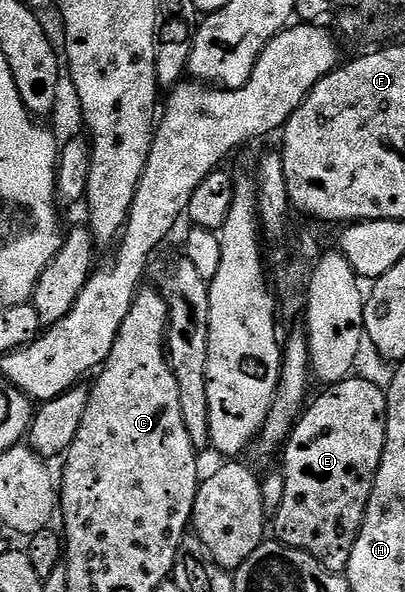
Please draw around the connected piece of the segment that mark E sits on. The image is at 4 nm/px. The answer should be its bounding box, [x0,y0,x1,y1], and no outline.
[270,374,388,573]

